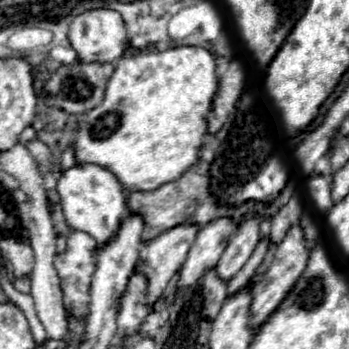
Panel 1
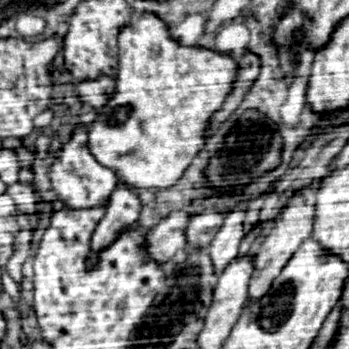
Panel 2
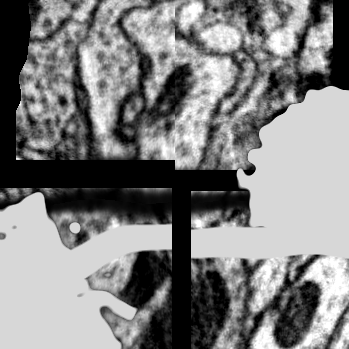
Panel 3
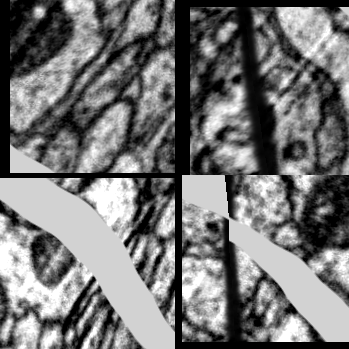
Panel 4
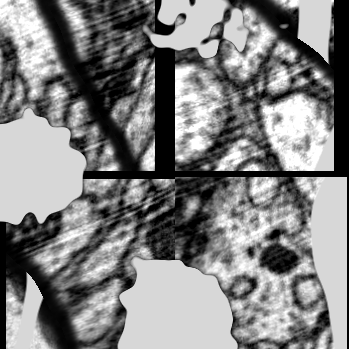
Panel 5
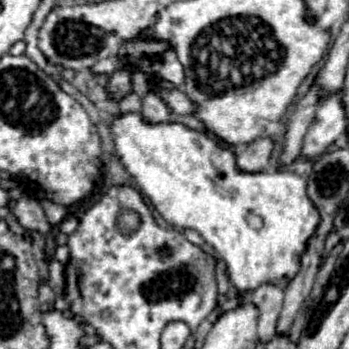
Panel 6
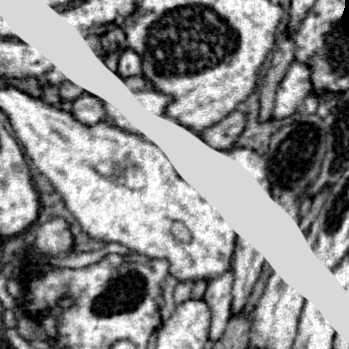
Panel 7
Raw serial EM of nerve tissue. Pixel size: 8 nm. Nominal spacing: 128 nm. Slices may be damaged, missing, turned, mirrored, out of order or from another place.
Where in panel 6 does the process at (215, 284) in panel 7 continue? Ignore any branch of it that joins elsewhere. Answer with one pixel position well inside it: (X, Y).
(269, 298)

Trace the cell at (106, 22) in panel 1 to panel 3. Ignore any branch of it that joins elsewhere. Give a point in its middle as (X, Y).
(109, 68)

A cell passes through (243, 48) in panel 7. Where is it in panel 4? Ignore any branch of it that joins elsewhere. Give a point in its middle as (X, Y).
(23, 34)

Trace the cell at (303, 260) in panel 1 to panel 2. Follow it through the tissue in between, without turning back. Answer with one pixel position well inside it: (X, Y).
(294, 225)

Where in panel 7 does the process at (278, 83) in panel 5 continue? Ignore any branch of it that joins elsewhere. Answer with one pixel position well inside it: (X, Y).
(89, 108)

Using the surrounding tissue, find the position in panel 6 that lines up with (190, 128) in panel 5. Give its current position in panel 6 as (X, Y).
(67, 168)

